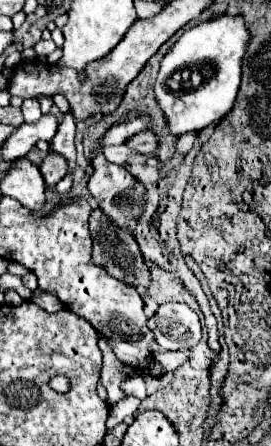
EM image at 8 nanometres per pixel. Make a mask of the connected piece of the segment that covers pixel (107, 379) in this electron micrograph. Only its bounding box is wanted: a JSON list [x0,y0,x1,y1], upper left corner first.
[100,337,126,405]

